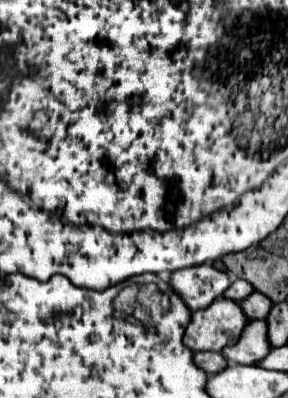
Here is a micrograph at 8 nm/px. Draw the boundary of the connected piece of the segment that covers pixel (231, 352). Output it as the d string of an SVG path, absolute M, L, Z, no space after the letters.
M249 321L243 329L243 335L239 337L239 343L235 343L235 347L227 347L227 351L221 351L221 355L231 365L255 365L269 353L269 349L267 321Z

